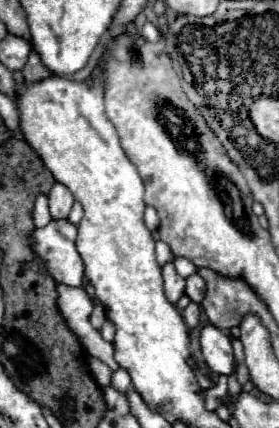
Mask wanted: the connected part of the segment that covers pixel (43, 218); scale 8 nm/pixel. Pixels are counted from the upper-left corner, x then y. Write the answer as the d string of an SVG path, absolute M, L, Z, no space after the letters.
M40 194L36 198L36 206L34 206L34 224L36 228L42 228L50 222L50 212L48 212L48 196L46 194Z

